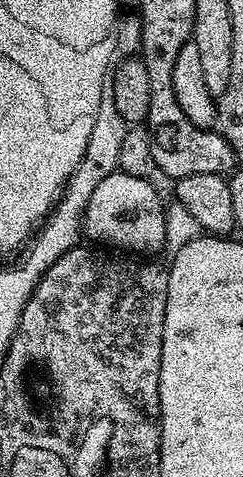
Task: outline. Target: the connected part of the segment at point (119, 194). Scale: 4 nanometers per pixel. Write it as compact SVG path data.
M119 172L106 176L106 180L94 188L94 196L90 196L84 209L83 237L89 243L104 248L117 246L120 249L117 251L132 256L152 256L155 250L163 251L166 202L160 199L159 192L152 184L147 178Z

